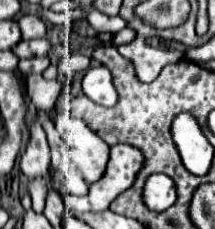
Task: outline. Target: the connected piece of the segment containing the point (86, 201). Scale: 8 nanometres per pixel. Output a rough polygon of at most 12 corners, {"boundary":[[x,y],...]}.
{"boundary":[[129,144],[111,148],[101,180],[87,196],[65,196],[75,212],[109,210],[133,186],[144,156]]}

